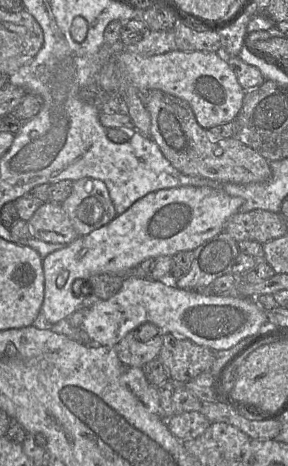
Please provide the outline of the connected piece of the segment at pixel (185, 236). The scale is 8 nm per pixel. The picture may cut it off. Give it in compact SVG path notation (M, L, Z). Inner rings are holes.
M185 186L185 187L176 187L170 189L162 189L155 192L151 192L144 197L140 198L136 202L134 202L123 214L116 216L110 223L105 226L91 232L86 236L81 236L67 244L64 248L57 250L55 252L50 253L47 257L43 259L43 272L44 272L44 300L41 306L40 315L43 319L49 324L55 324L63 319L69 318L73 313L83 309L83 298L82 295L76 295L73 292L72 286L74 281L83 280L87 281L91 276L101 275L101 274L109 274L109 275L120 275L127 276L129 273L133 272L135 268L137 268L141 262L146 259L158 257L158 256L174 256L175 254L183 251L193 251L200 245L205 242L211 240L216 235L222 233L224 231L224 227L227 221L236 213L239 212L241 206L244 203L244 199L238 196L230 196L226 194L223 190L214 189L210 187L194 187L194 186ZM62 271L68 271L69 275L67 280L65 281L62 287L58 287L56 284L56 280Z

